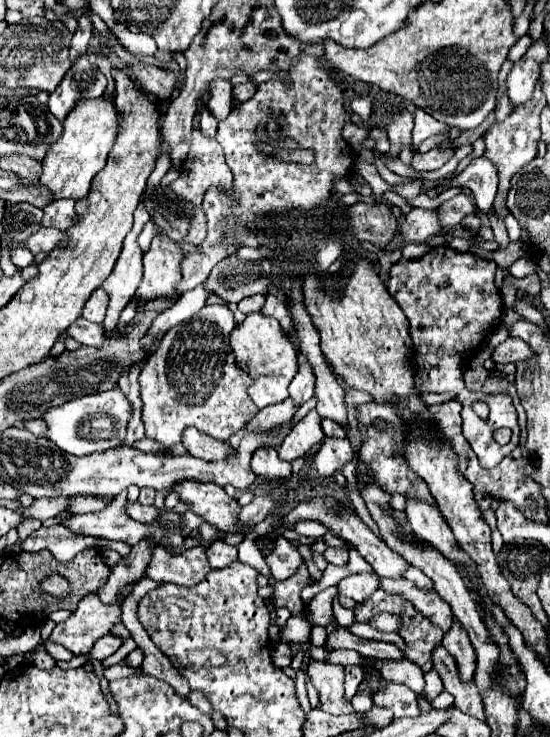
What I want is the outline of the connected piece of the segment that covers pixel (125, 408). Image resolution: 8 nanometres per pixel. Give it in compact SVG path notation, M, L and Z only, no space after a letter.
M115 386L109 392L81 396L81 398L65 402L61 406L55 406L43 414L43 420L49 426L47 438L51 442L55 442L61 450L65 450L69 454L85 456L91 452L101 452L101 450L119 446L125 440L127 422L131 418L131 412L133 412L131 402L121 392L121 388Z

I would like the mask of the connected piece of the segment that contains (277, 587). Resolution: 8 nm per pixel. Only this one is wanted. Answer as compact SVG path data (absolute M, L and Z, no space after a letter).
M303 562L297 572L293 576L289 576L287 580L275 580L273 576L269 578L269 586L273 588L273 596L271 596L271 602L277 606L277 608L287 608L291 614L299 614L299 612L305 612L307 610L307 604L301 600L301 590L305 586L313 584L311 576L309 576L309 570L307 570L307 564Z

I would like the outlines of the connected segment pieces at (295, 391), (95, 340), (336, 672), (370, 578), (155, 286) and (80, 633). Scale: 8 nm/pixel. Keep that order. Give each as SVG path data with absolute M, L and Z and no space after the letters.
M299 354L299 372L289 384L289 398L295 402L295 406L301 406L309 398L313 398L313 386L315 376L311 372L311 366L303 354Z
M77 318L67 328L67 334L71 338L75 338L77 342L85 344L85 346L103 346L103 342L105 342L105 328L103 328L103 324L89 322L85 318Z
M309 660L305 666L305 674L311 678L311 684L321 692L321 710L333 716L355 712L351 702L343 698L343 666Z
M353 574L343 578L339 584L339 594L353 598L357 602L363 602L365 598L371 596L371 592L375 592L379 588L379 580L375 574Z
M153 238L149 254L143 254L143 280L137 288L137 298L125 306L119 318L119 326L127 324L135 312L139 300L157 300L157 298L175 298L177 286L181 284L181 246L173 240Z
M87 594L77 610L53 628L49 642L65 646L75 656L87 654L117 622L121 622L121 602L117 606L105 606L97 594Z

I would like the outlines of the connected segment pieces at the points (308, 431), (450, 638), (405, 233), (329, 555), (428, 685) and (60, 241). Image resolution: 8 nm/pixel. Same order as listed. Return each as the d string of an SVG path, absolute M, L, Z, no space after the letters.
M309 410L309 414L299 420L291 434L287 434L287 438L283 440L283 444L277 448L279 456L283 460L295 460L299 456L305 456L315 444L323 442L325 434L323 434L323 428L321 428L321 418L317 414L317 410Z
M453 622L451 630L443 636L443 646L445 650L455 658L457 670L459 670L459 680L461 682L473 682L473 672L475 672L475 650L465 634L465 630Z
M413 208L401 222L403 242L429 242L439 232L443 232L443 226L439 226L439 214L435 214L435 208Z
M327 548L325 550L325 558L331 564L343 566L343 564L347 564L347 550L343 550L343 548Z
M429 670L425 672L425 694L427 694L427 700L435 700L443 690L443 684L441 684L441 678L437 676L435 670Z
M41 228L39 232L35 232L27 242L25 246L33 252L33 254L39 254L39 252L49 252L54 248L62 248L67 246L67 234L61 232L61 230L55 230L55 228Z

